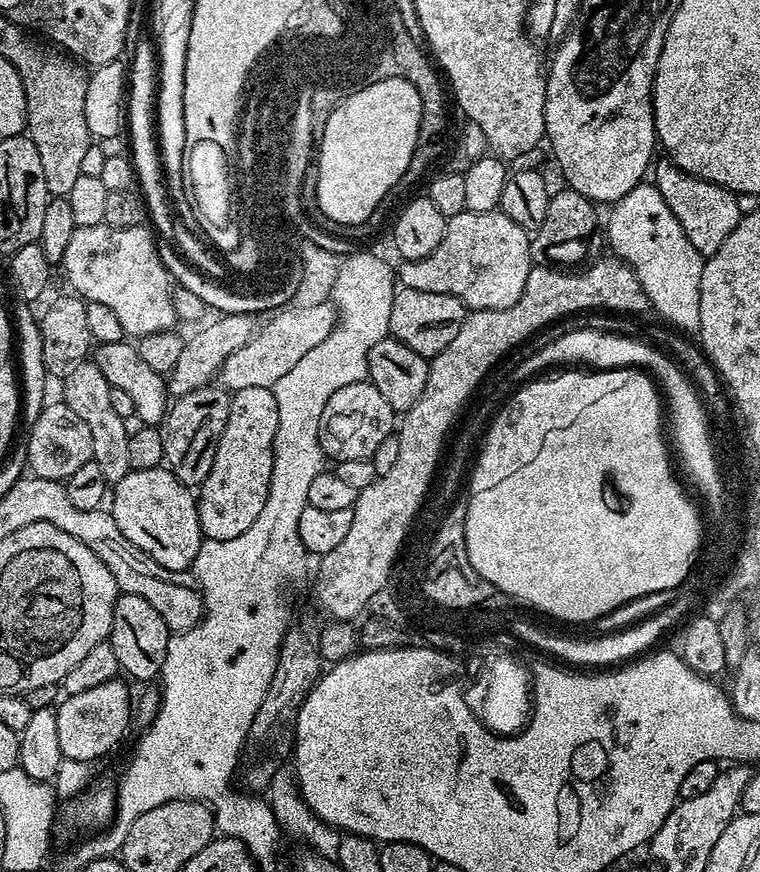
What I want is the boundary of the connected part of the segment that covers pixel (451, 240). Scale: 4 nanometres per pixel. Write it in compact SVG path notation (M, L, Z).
M502 211L469 212L447 217L438 250L426 258L405 260L398 268L398 280L410 290L450 294L473 312L502 310L522 298L522 290L534 266L529 229L518 226Z

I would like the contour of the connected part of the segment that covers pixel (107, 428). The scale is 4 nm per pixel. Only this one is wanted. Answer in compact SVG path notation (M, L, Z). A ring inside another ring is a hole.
M80 361L69 369L63 379L62 402L70 406L70 410L81 418L90 429L92 459L98 462L102 474L110 484L120 481L126 473L131 471L130 458L127 457L127 443L129 441L129 425L127 421L115 413L110 401L109 382L99 370L95 361Z

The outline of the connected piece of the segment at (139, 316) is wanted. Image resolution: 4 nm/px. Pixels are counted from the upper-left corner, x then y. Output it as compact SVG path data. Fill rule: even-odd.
M102 223L77 228L66 246L63 268L72 287L69 289L87 302L102 302L102 306L107 306L122 322L125 337L139 338L177 327L172 301L174 284L156 249L156 236L147 227L111 228Z

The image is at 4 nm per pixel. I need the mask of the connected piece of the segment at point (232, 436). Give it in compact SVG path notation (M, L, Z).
M250 386L247 390L231 393L229 417L225 429L218 438L214 450L213 465L206 478L198 485L196 509L198 522L206 540L229 540L238 538L251 524L258 519L262 506L266 506L266 498L270 494L270 478L274 470L274 436L278 434L278 402L274 402L274 394L270 388Z

